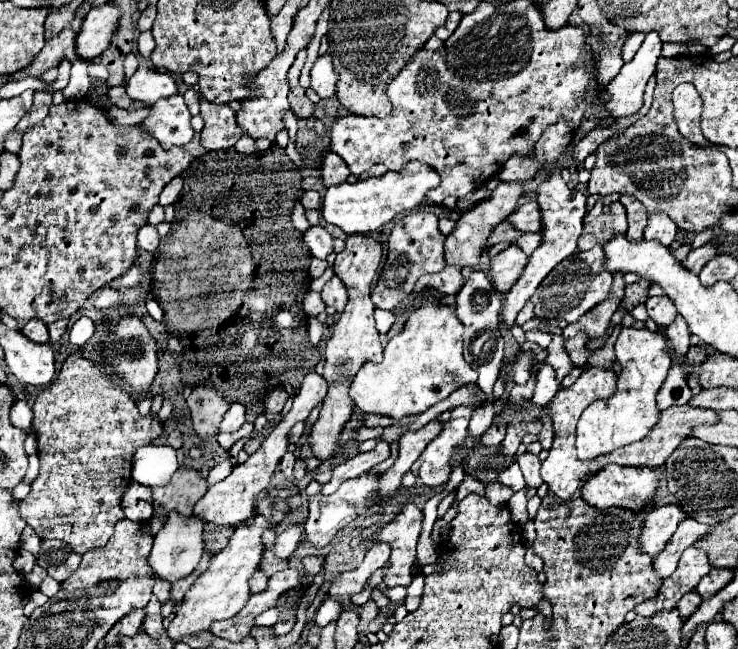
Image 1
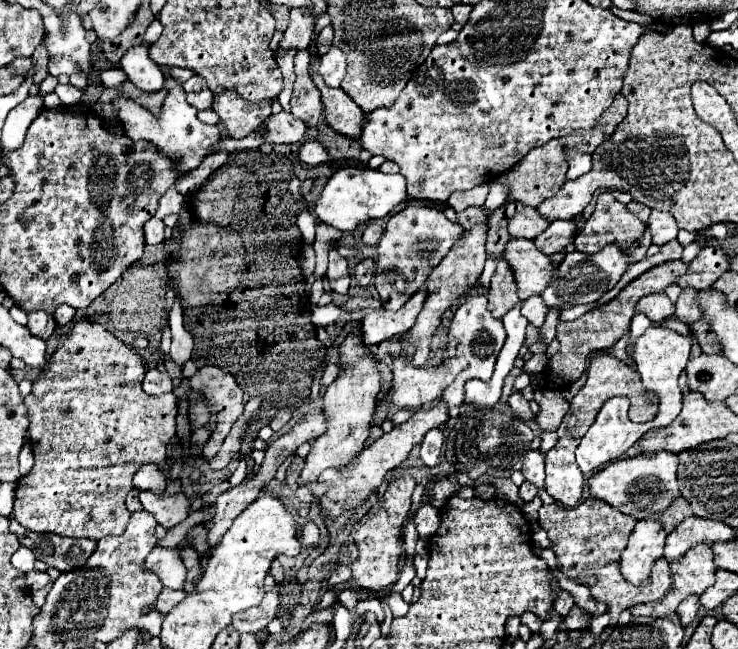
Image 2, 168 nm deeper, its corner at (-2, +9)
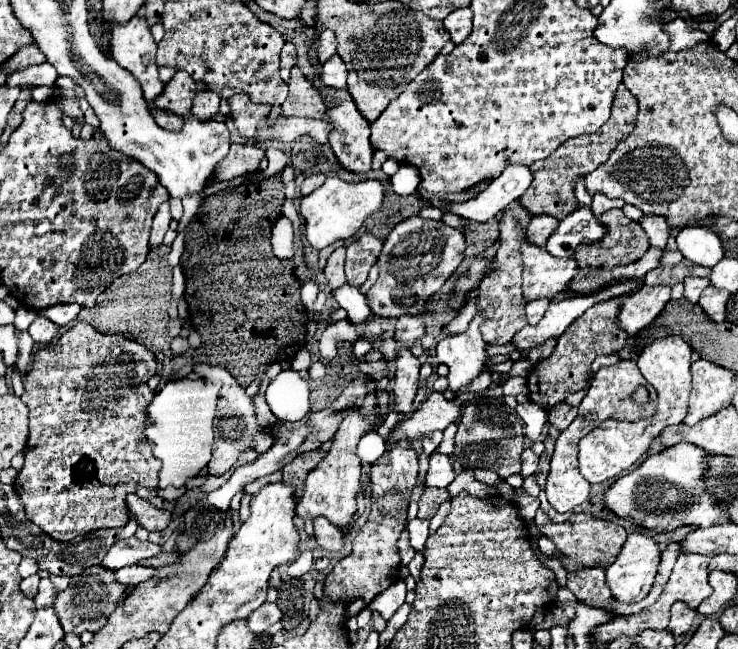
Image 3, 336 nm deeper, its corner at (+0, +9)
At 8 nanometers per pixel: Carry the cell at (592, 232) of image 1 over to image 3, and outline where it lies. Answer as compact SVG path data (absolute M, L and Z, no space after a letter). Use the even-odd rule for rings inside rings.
M614 208L614 210L608 210L600 216L600 224L606 228L606 234L604 238L596 240L596 242L582 242L578 248L576 248L576 262L580 268L612 268L612 266L618 266L618 264L630 264L630 262L636 262L638 258L642 258L646 254L646 250L650 248L648 244L648 236L644 234L642 226L634 220L628 220L620 208Z

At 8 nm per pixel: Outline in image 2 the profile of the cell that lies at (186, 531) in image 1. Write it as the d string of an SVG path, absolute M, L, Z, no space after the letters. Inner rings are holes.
M158 546L152 548L152 552L146 556L144 568L156 574L166 588L182 590L182 584L186 580L186 568L178 558L178 550L158 550Z

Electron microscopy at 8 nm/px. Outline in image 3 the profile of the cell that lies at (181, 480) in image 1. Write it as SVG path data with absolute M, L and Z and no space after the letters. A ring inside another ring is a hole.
M128 494L126 506L128 506L130 514L136 516L136 520L140 522L140 526L144 526L148 532L164 530L168 526L168 522L172 520L170 512L152 506L150 502L142 500L138 494Z

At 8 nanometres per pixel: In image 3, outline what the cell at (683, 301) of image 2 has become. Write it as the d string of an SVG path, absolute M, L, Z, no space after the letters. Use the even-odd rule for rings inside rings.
M694 276L686 278L686 280L684 280L684 298L686 298L688 302L696 304L698 298L700 298L700 294L702 294L702 290L704 290L708 284L710 284L708 278L694 278Z

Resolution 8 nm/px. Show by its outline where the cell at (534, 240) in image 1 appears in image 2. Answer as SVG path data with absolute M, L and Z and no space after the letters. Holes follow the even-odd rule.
M554 220L552 226L548 226L536 240L534 244L544 252L544 254L556 254L560 250L566 250L568 244L572 244L572 236L576 234L578 226L576 220Z

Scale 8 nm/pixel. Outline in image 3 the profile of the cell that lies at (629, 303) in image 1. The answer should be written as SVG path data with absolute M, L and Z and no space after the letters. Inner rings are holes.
M622 294L622 296L610 298L610 300L598 302L596 306L588 308L580 318L576 318L576 322L572 322L572 326L568 326L568 330L558 338L554 352L546 360L538 362L528 376L530 378L528 396L532 402L550 410L558 402L562 402L570 392L578 392L584 388L590 364L598 354L614 354L614 352L622 350L628 334L618 324L618 310L628 296L630 294Z

